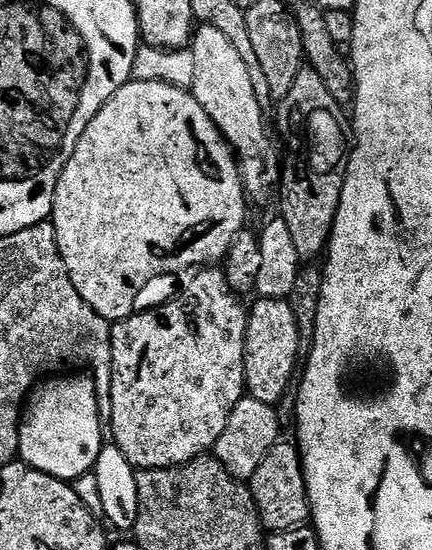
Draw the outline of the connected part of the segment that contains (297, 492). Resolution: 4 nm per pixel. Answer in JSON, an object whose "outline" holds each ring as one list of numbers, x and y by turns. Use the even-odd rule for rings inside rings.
{"outline":[[279,440,275,443,271,452,263,456,263,464,255,468,255,476,247,480,249,491,255,500,255,508,261,517,261,525,269,532,304,526,311,518,309,493,301,467,301,451,296,441,285,441]]}

